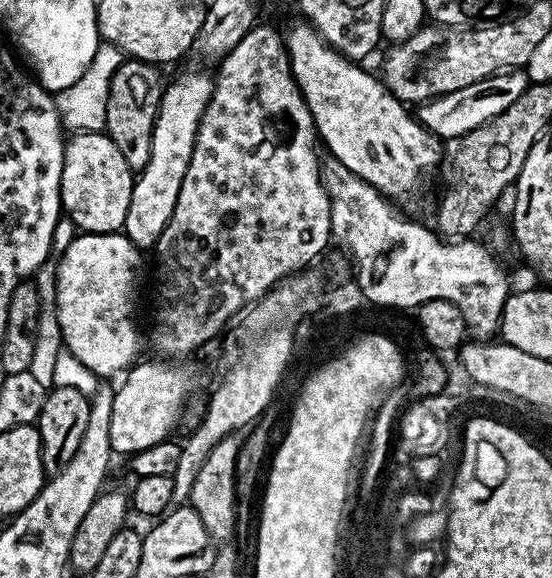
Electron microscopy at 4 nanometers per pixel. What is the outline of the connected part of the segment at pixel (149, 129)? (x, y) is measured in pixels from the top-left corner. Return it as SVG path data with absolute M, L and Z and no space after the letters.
M124 61L116 71L109 89L109 104L106 105L106 134L118 145L126 165L138 173L150 161L154 125L160 112L166 79L160 76L161 68L150 63Z

